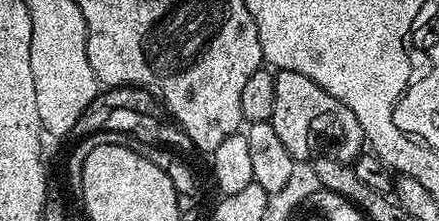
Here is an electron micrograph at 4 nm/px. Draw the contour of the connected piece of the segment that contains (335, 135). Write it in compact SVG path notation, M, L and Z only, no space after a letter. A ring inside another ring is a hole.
M280 69L275 73L270 123L273 131L277 131L277 136L281 138L281 143L285 143L291 156L296 159L318 154L319 141L323 144L322 152L326 156L348 163L354 162L365 149L363 128L361 123L357 123L357 115L353 115L350 105L329 95L329 91L297 71Z

